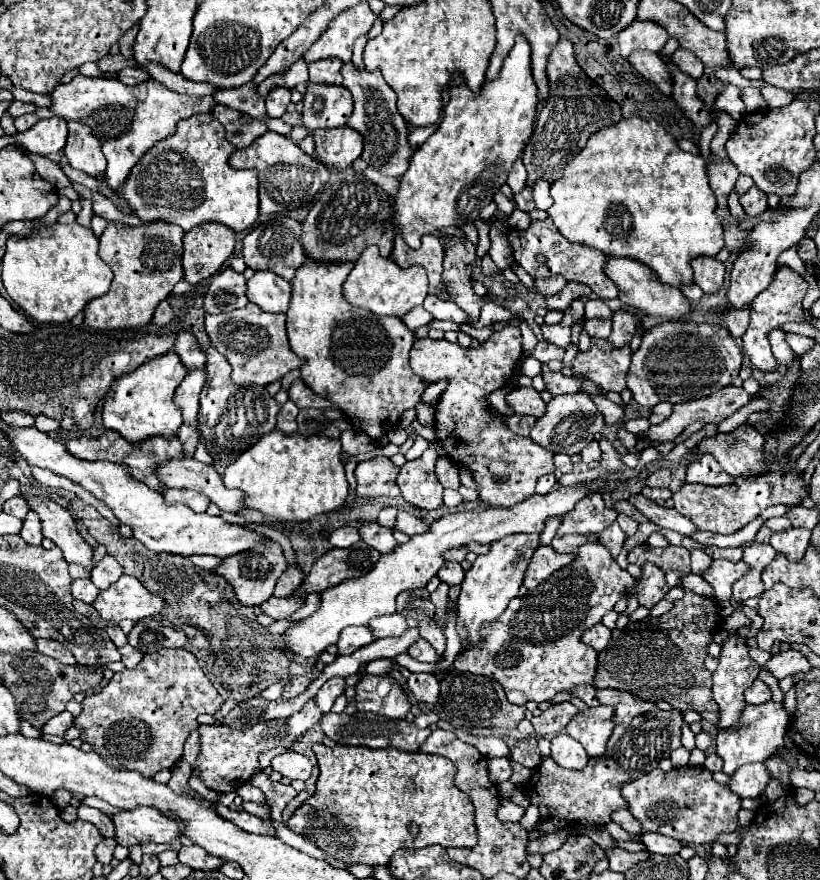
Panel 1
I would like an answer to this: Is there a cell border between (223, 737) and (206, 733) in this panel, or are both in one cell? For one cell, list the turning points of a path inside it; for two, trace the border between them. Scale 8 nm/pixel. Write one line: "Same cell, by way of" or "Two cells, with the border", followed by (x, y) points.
Same cell, by way of (216, 733)

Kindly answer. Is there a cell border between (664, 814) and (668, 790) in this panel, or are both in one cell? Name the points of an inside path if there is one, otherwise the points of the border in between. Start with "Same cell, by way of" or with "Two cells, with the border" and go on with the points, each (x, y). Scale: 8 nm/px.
Same cell, by way of (667, 803)

